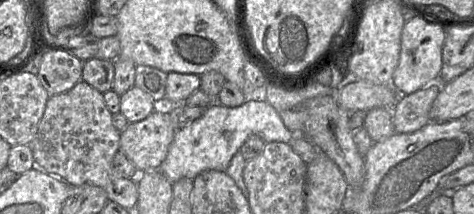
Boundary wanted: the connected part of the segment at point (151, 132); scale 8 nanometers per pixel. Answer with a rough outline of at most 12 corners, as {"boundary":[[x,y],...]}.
{"boundary":[[156,108],[120,132],[138,172],[158,170],[175,132]]}

